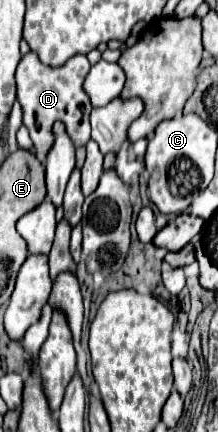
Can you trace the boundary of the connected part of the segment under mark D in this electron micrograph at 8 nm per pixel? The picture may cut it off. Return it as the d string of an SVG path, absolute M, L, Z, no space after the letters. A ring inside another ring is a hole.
M29 50L17 66L17 98L23 106L23 124L29 128L33 144L35 144L35 154L41 162L45 162L45 156L53 144L53 132L51 126L55 120L63 120L67 126L67 132L73 140L75 146L87 144L89 140L89 114L91 114L91 102L89 96L83 92L83 80L89 72L91 64L85 54L75 54L69 58L63 66L53 68L47 66L39 60L37 52Z

